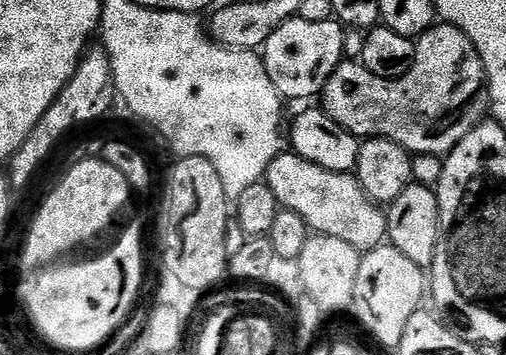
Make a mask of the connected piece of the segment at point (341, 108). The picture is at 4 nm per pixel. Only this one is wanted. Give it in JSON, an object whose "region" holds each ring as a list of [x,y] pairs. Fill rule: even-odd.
{"region":[[[443,21],[428,28],[415,40],[416,52],[408,72],[397,79],[374,77],[359,61],[344,61],[322,92],[322,110],[341,129],[357,137],[389,139],[417,155],[447,156],[458,141],[470,133],[486,115],[484,66],[466,33]]]}

